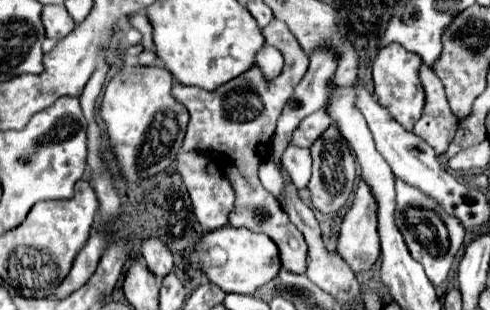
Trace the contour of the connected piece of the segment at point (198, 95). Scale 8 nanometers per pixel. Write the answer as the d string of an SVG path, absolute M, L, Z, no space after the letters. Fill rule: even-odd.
M275 19L267 29L263 29L265 41L271 45L279 45L281 55L285 57L285 65L279 77L265 79L259 65L253 65L253 69L247 69L233 81L227 81L225 85L217 87L215 91L203 91L199 87L185 87L175 85L173 97L187 107L191 119L185 135L185 145L191 145L195 151L203 151L203 145L217 145L221 151L221 165L225 167L225 175L229 177L233 189L235 189L235 209L229 215L229 223L233 227L247 227L255 233L269 235L275 245L279 247L279 257L283 269L291 273L305 273L307 265L307 243L303 233L289 221L285 211L281 209L279 201L261 185L257 177L257 167L265 157L269 155L271 137L275 133L277 117L283 109L283 105L293 95L295 85L303 79L303 75L309 69L309 55L303 53L301 45L297 45L297 39L289 31L289 27Z

